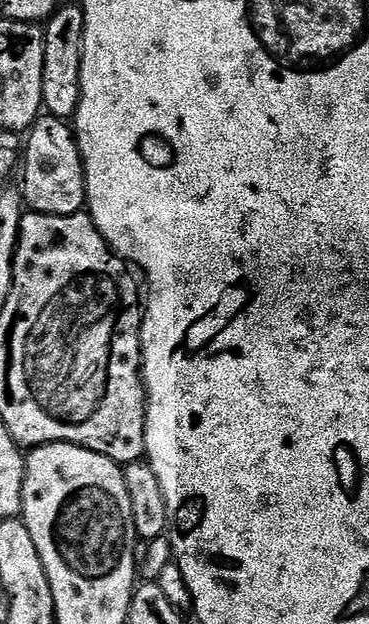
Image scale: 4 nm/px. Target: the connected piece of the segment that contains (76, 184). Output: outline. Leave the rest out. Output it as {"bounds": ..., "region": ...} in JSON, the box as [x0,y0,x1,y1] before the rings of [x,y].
{"bounds":[21,115,87,215],"region":[[[50,115],[38,116],[37,120],[33,122],[31,128],[28,130],[27,136],[29,138],[25,141],[25,174],[22,175],[21,181],[25,184],[23,188],[23,201],[32,212],[46,213],[47,215],[71,215],[72,213],[82,212],[86,208],[87,202],[85,200],[85,168],[83,167],[83,159],[81,152],[77,146],[77,135],[74,126],[68,120],[63,118],[52,117]]]}

